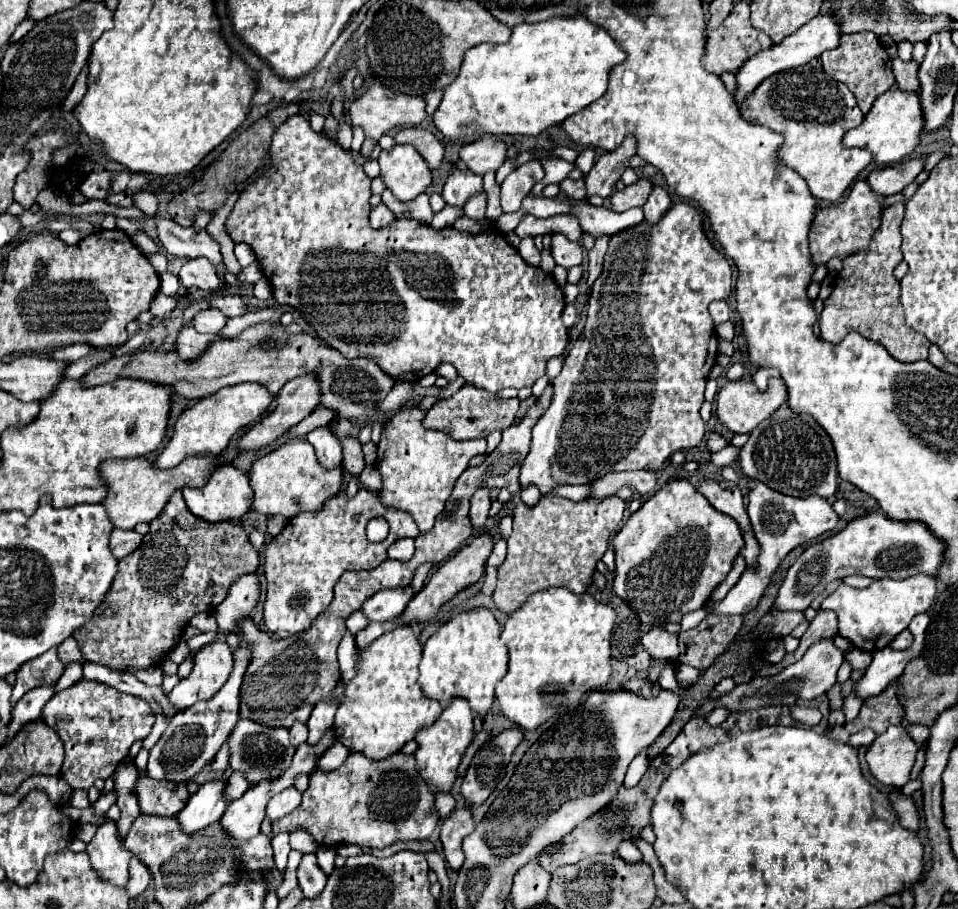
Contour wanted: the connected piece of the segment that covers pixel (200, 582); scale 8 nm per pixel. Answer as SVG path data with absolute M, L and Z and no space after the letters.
M176 490L162 514L150 522L144 542L118 562L118 574L98 612L86 622L74 638L80 644L84 660L124 672L126 668L146 670L178 644L182 630L198 612L214 612L226 598L236 576L256 572L258 552L248 542L248 534L234 522L210 524L192 516Z

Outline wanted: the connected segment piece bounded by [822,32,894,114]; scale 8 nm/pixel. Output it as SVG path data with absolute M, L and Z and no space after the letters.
M858 32L858 34L844 34L840 38L840 46L834 50L828 50L822 54L822 64L824 70L830 74L830 78L846 84L852 94L858 100L858 106L864 114L872 108L872 102L890 90L894 86L894 76L892 76L892 62L884 48L878 42L878 36L874 32Z

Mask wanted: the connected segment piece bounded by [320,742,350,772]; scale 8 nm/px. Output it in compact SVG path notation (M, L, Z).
M336 742L324 756L322 756L322 764L320 764L320 768L322 770L336 770L336 768L340 768L344 762L346 762L346 758L350 756L350 752L340 744L340 742Z

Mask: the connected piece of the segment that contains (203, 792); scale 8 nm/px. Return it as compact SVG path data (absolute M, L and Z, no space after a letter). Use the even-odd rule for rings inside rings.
M212 780L202 784L198 792L190 794L184 810L180 810L174 816L186 834L202 830L208 824L214 824L220 820L220 816L228 806L222 796L224 788L226 788L224 780Z

